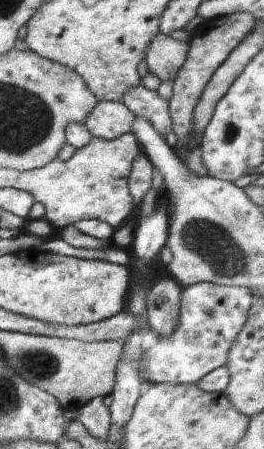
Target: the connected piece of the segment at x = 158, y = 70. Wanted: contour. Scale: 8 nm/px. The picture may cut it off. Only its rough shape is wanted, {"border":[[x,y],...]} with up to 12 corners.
{"border":[[158,33],[146,65],[161,83],[173,83],[188,42]]}

